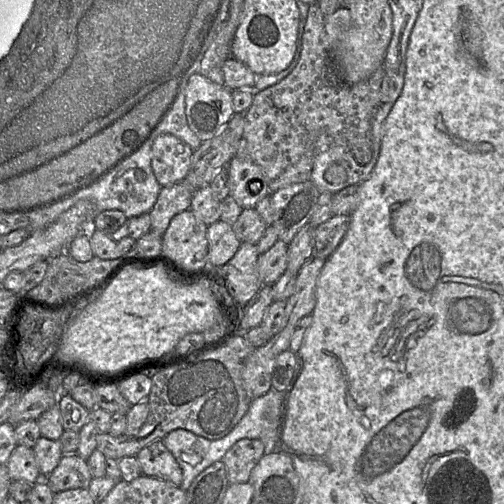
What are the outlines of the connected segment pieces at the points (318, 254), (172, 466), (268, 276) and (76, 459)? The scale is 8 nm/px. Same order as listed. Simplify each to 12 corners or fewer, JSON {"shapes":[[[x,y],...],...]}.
{"shapes":[[[351,215],[315,227],[314,257],[327,261],[343,241]],[[162,440],[136,457],[143,475],[181,485],[182,469]],[[279,240],[259,254],[262,285],[273,285],[287,270],[288,245]],[[63,455],[42,479],[56,493],[88,488],[92,478],[87,461]]]}

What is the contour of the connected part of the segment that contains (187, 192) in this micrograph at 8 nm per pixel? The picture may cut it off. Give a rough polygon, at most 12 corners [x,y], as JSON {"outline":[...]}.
{"outline":[[184,179],[161,187],[150,231],[163,236],[190,209],[195,189]]}

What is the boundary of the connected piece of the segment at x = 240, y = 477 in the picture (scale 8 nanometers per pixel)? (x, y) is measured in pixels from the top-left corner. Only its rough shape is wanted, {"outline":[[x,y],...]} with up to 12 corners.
{"outline":[[261,439],[238,440],[221,459],[229,483],[250,481]]}

